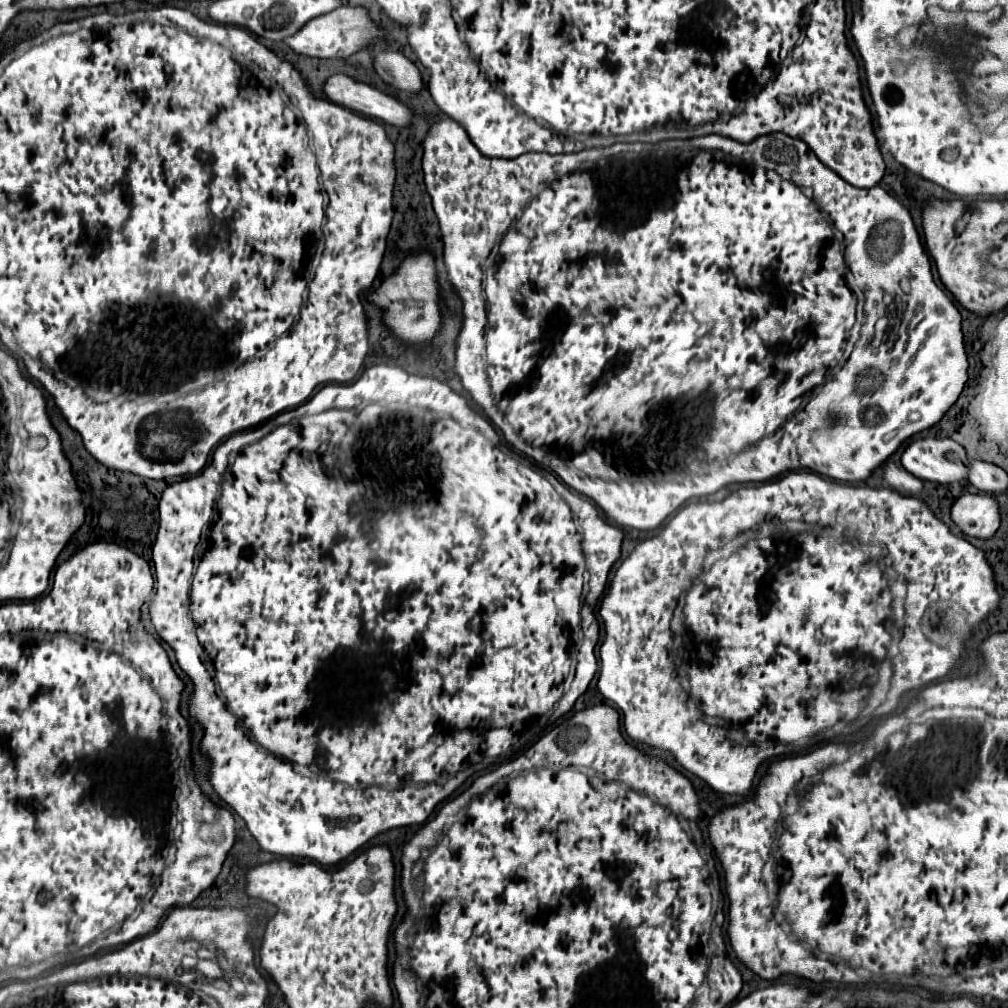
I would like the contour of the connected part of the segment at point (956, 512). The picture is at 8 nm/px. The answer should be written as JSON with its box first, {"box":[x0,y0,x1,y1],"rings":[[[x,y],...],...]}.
{"box":[950,493,1000,539],"rings":[[[982,493],[960,495],[950,509],[950,517],[964,535],[978,539],[992,537],[1000,527],[1000,513],[996,499]]]}

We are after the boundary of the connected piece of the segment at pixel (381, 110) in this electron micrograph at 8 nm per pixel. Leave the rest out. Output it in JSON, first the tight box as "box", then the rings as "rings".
{"box":[324,75,412,127],"rings":[[[332,75],[324,85],[324,93],[330,101],[366,117],[382,119],[394,127],[412,125],[412,111],[404,103],[346,75]]]}

